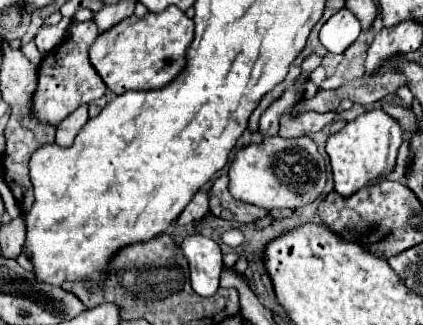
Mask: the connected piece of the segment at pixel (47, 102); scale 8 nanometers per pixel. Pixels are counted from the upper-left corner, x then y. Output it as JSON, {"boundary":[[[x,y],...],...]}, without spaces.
{"boundary":[[[94,21],[84,23],[72,23],[70,33],[64,37],[62,43],[58,43],[46,57],[40,61],[40,83],[36,89],[36,99],[32,99],[30,113],[40,123],[58,125],[64,117],[68,117],[76,107],[84,103],[92,103],[98,97],[104,95],[106,85],[102,83],[100,75],[92,67],[88,59],[88,51],[98,37],[98,27]]]}

